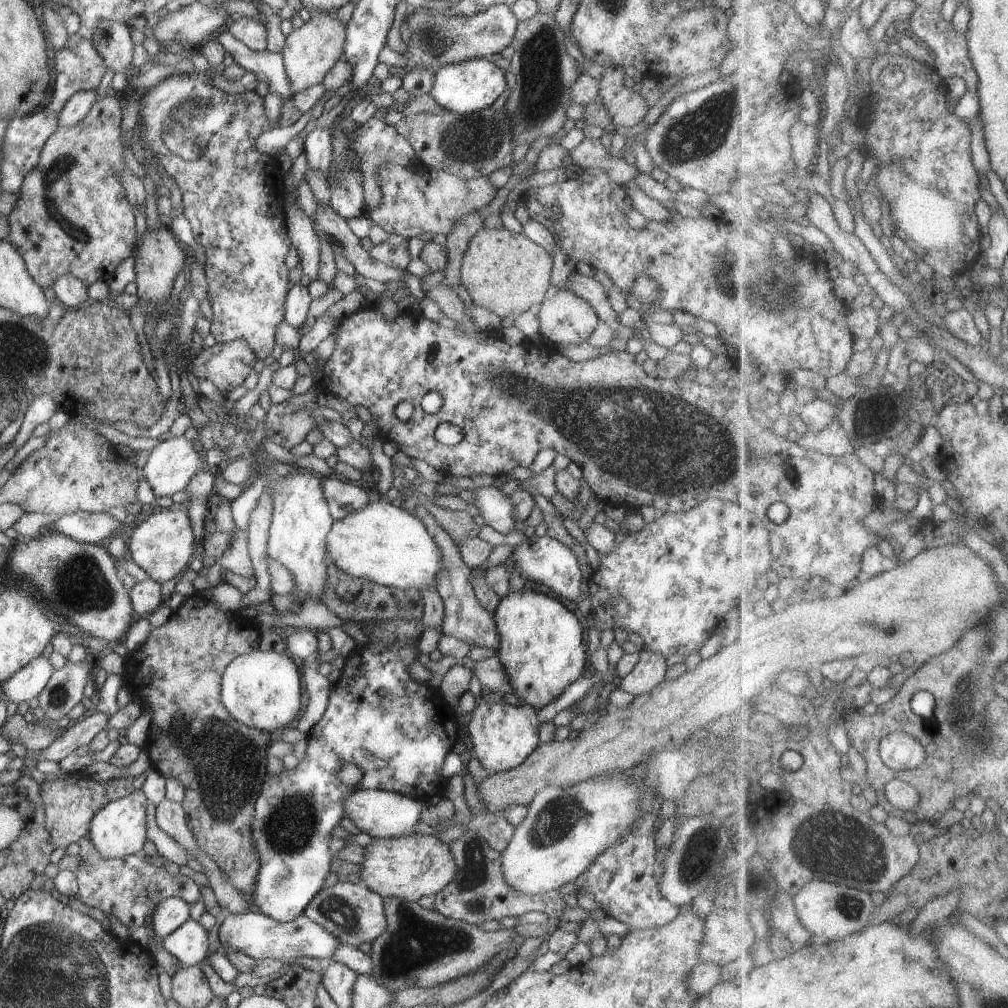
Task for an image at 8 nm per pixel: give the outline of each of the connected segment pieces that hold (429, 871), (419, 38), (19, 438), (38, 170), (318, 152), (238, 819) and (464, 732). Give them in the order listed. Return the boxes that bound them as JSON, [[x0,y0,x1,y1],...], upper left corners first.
[[360,833,457,902],[401,4,517,74],[14,393,59,448],[7,95,136,288],[303,127,333,174],[121,596,271,896],[459,703,541,773]]

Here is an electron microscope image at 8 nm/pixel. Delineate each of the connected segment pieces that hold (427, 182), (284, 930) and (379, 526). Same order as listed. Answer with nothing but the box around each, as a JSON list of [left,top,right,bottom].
[[367,163,498,239],[218,907,340,962],[326,499,443,592]]

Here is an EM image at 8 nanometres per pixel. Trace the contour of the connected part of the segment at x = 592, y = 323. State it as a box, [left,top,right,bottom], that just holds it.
[535,289,598,348]

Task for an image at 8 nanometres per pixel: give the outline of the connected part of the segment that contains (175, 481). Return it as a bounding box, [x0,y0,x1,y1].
[141,435,216,497]

